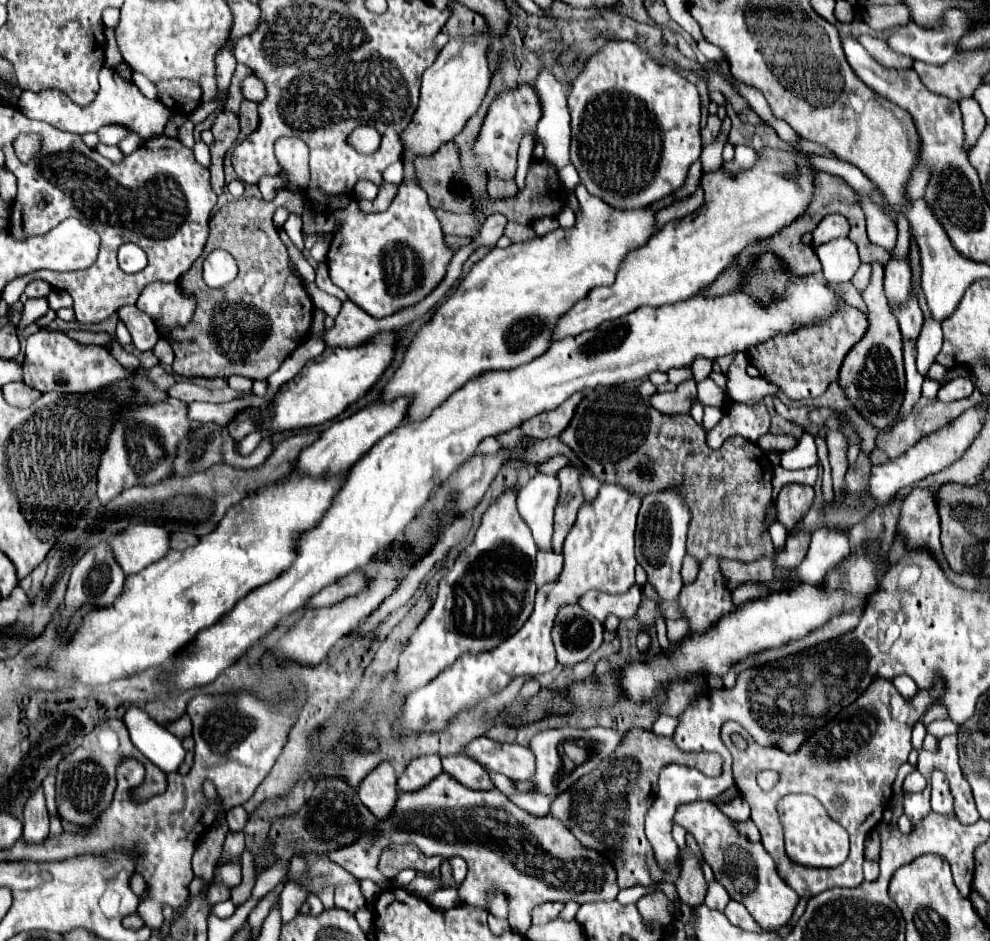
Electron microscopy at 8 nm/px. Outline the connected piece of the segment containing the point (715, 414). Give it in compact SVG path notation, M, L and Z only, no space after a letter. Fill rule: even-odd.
M706 406L704 408L704 430L710 432L716 426L716 420L720 420L720 416L722 416L722 408Z

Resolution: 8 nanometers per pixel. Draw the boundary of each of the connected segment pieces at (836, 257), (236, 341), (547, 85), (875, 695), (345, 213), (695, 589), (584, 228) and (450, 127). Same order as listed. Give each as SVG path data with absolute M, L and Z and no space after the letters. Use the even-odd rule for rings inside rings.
M838 238L834 242L816 248L816 254L824 268L824 278L828 282L850 282L860 266L858 248L848 238Z
M284 190L272 202L238 198L228 202L210 218L210 238L202 256L178 280L180 290L194 296L198 306L186 326L196 328L196 344L192 342L190 346L184 346L178 344L176 338L172 344L172 368L176 374L186 378L228 378L232 374L240 374L252 380L264 380L280 368L284 358L294 352L302 340L308 338L314 304L302 282L292 274L286 246L272 224L272 214L278 206L298 208L298 212L302 212L306 208L306 200L300 200L300 196L300 192L292 194L290 190ZM216 248L222 248L234 256L238 262L238 276L230 284L212 290L202 280L202 262Z
M540 68L536 90L542 104L542 120L538 122L536 134L544 144L544 160L560 170L570 164L570 114L566 90L548 68Z
M876 678L854 704L844 708L836 720L816 730L808 738L808 742L800 748L800 752L792 756L778 748L758 746L736 722L724 724L722 740L734 756L732 768L734 768L734 778L736 778L740 796L752 808L750 818L760 830L764 848L776 860L782 878L788 882L788 886L796 890L800 898L818 896L820 892L834 886L856 888L864 882L864 874L862 874L864 840L868 832L874 830L876 824L882 820L884 810L892 802L892 784L894 784L898 768L908 760L908 754L912 750L910 734L916 720L920 720L926 714L926 710L940 700L942 694L944 694L944 682L940 678L934 680L934 688L918 690L918 694L912 700L904 700L900 692L896 692L890 680ZM732 734L740 734L748 746L744 750L738 750L738 746L732 742ZM760 770L780 772L780 782L776 784L772 792L764 792L756 784L756 774ZM786 794L810 794L818 798L828 810L828 814L846 828L846 832L850 834L850 856L842 866L830 868L830 870L808 870L788 860L784 852L784 842L782 842L782 824L776 810L778 800L784 798ZM838 796L844 798L842 810L834 806L834 800Z
M414 162L404 164L404 178L386 212L364 214L348 196L332 198L330 208L330 214L342 220L342 232L334 234L326 256L330 280L372 318L384 318L418 304L446 276L452 250L444 244L440 222L416 182Z
M710 556L700 564L698 578L690 584L684 584L680 592L680 612L682 618L688 620L688 632L686 636L692 636L692 632L704 632L704 628L710 628L716 624L714 620L720 620L720 616L726 616L728 612L734 612L736 604L732 602L732 590L726 586L726 578L720 570L720 558Z
M580 184L580 186L576 188L576 198L578 198L578 212L576 212L576 224L574 224L572 228L568 228L568 230L558 228L558 230L554 230L554 232L550 232L550 234L546 234L546 236L542 236L542 238L532 238L532 240L528 240L528 242L510 244L508 248L494 248L494 250L492 250L490 254L486 254L480 262L474 264L474 268L468 272L468 276L460 282L456 294L452 294L452 296L438 308L438 312L434 314L434 318L432 318L428 324L424 324L424 326L420 328L420 332L416 334L414 342L412 342L410 348L406 350L406 356L404 356L402 366L400 366L398 372L392 376L392 380L386 384L384 394L382 394L384 400L394 400L394 398L398 398L398 396L414 396L414 398L416 398L416 400L412 402L410 410L408 410L408 418L406 418L406 420L424 420L424 418L426 418L436 406L440 406L452 392L460 390L470 378L474 378L474 376L478 376L478 374L482 374L482 372L486 372L486 370L510 370L510 368L518 368L518 366L522 366L522 364L534 360L536 356L544 354L544 352L550 348L550 344L552 344L552 332L554 332L554 328L556 328L560 316L564 316L564 312L568 312L568 308L572 308L572 304L576 304L578 300L582 300L592 288L610 286L610 284L616 280L616 274L618 274L618 270L620 270L620 264L624 262L624 258L628 256L628 252L638 250L640 246L644 246L646 240L656 232L656 210L654 210L652 206L618 210L618 208L612 208L610 204L606 204L604 200L600 200L600 198L596 198L596 196L592 196L592 194L588 194L586 188L584 188L584 184Z
M488 32L476 38L452 38L440 50L436 62L424 72L418 110L410 126L402 134L406 160L414 160L420 154L422 156L434 154L444 142L452 140L464 128L470 116L476 114L490 84L488 50L490 50Z

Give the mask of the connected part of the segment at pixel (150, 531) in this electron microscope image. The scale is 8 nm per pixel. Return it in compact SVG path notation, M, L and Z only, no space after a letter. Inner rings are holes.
M152 524L128 526L124 532L110 538L110 550L120 562L124 576L144 570L168 552L168 532Z

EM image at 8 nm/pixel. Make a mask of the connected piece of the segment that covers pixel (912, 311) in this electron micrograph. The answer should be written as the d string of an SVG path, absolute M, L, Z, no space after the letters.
M912 290L912 298L906 302L906 306L898 308L896 314L898 318L898 324L900 324L900 330L902 330L902 336L910 336L910 338L918 338L920 336L920 330L922 330L922 312L918 308L918 300L916 300L916 294Z

